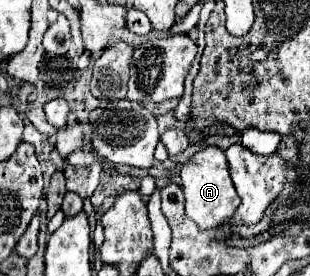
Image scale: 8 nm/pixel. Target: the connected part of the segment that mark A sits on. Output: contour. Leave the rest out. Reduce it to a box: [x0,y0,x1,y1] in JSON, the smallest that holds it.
[181,146,239,230]

